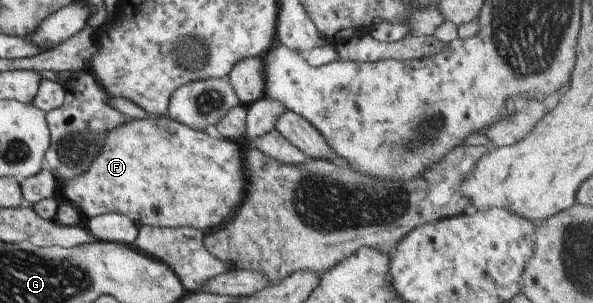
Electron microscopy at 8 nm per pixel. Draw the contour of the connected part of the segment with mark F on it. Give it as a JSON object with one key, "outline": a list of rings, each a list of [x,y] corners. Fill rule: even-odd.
{"outline":[[[166,115],[160,119],[130,118],[119,127],[106,131],[103,146],[89,167],[62,186],[70,204],[88,218],[118,213],[127,216],[138,227],[189,226],[208,232],[221,227],[243,200],[245,172],[242,149],[239,149],[234,140],[226,140],[212,132],[191,129]]]}

